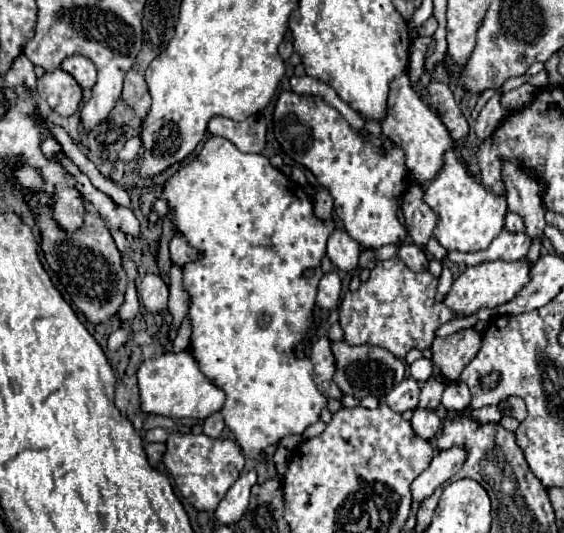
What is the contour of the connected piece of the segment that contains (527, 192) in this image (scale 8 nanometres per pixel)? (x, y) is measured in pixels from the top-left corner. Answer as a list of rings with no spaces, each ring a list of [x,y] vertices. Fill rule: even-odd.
[[[503,160],[501,180],[505,186],[505,196],[511,212],[517,212],[525,218],[525,232],[531,238],[543,238],[545,218],[539,198],[537,180],[529,178],[521,166],[511,160]]]

